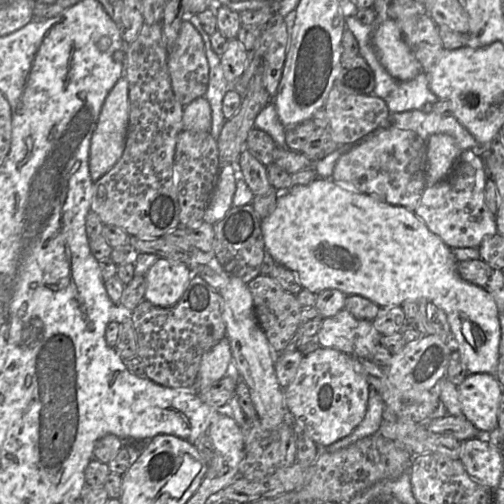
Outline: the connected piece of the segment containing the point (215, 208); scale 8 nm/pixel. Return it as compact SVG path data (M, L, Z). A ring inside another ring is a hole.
M232 163L222 165L217 177L217 185L204 213L204 222L217 223L232 207L232 200L236 190L234 173Z

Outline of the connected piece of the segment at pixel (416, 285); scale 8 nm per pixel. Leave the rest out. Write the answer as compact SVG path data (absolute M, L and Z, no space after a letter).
M318 177L306 186L279 193L275 209L262 219L261 230L266 252L276 263L296 274L302 289L315 294L337 289L347 296L363 296L380 307L397 306L405 300L433 301L447 315L453 335L452 351L460 352L468 373L495 376L501 339L500 313L496 302L484 288L459 276L458 260L452 249L434 235L413 211L361 193L353 186Z

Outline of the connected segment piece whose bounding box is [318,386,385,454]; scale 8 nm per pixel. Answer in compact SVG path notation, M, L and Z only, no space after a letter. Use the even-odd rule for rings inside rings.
M370 387L368 408L363 421L346 437L328 445L318 445L320 452L334 452L345 448L356 441L376 433L383 421L383 410L385 403L374 387Z

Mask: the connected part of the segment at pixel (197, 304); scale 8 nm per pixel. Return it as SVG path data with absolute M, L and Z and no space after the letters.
M198 276L190 279L176 304L158 307L143 299L131 320L137 335L136 356L143 362L145 377L170 388L193 389L203 354L226 336L222 296Z

